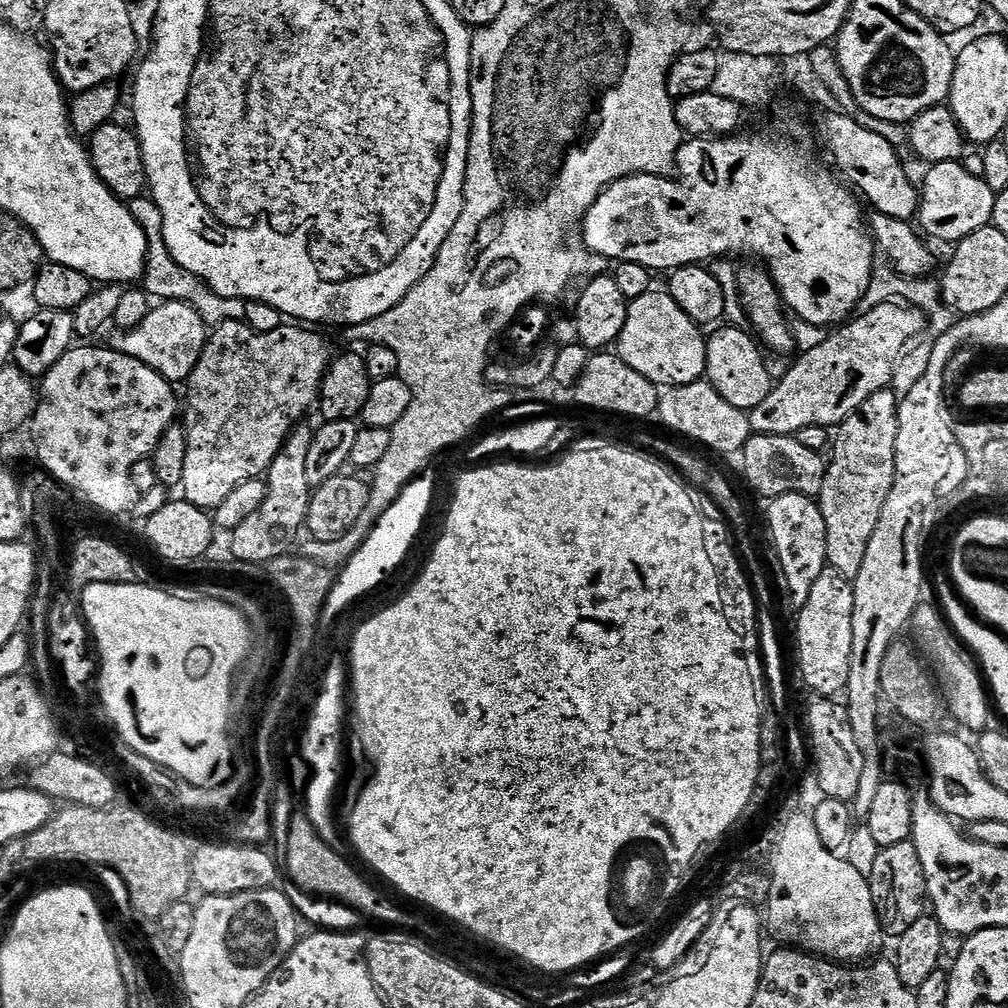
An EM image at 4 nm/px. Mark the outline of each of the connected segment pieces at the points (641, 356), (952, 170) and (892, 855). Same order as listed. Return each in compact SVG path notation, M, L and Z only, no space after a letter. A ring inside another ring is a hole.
M653 290L642 294L642 298L629 303L626 326L622 326L622 334L618 341L618 355L626 362L626 366L638 370L642 378L646 378L661 389L667 390L683 384L694 384L705 375L708 366L706 336L705 333L700 332L703 332L701 325L692 321L684 313L682 306L678 306L678 302L674 302L674 298L669 296L667 291Z
M960 162L933 164L927 171L924 184L922 180L920 188L918 213L918 221L920 220L921 224L919 227L925 237L955 246L970 234L974 234L974 230L982 230L992 224L996 193L990 190L990 186L986 186L984 177L970 174Z
M911 840L898 842L898 846L879 849L873 872L867 876L870 894L873 895L874 910L885 937L899 938L910 929L920 916L925 915L928 887L926 874L922 870L922 858Z

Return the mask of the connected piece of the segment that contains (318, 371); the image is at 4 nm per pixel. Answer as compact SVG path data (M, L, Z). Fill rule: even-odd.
M228 320L224 324L215 325L211 329L206 346L202 350L202 358L198 358L198 366L194 366L194 370L188 375L186 387L188 387L188 413L185 414L184 420L182 416L182 427L186 434L186 470L182 470L182 489L183 499L189 500L194 506L205 510L215 510L223 500L226 494L230 494L230 490L234 486L238 486L247 480L254 480L263 477L268 471L268 467L274 462L274 458L280 452L280 448L288 435L292 433L293 428L305 419L304 415L308 411L313 411L314 405L317 403L320 395L320 383L326 374L328 365L334 359L334 352L328 349L328 344L319 336L319 331L313 330L308 326L292 326L296 328L288 328L281 326L278 330L270 330L269 332L256 332L247 324L238 320Z

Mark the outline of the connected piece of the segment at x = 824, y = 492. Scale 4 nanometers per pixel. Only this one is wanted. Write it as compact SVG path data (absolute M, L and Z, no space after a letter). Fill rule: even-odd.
M891 387L870 394L870 398L862 402L859 410L846 417L835 429L834 439L830 444L832 460L830 456L824 470L824 481L818 503L822 510L822 518L826 518L828 567L838 570L838 574L842 574L842 578L847 580L855 582L858 578L858 570L862 570L862 562L866 559L866 546L870 546L870 538L874 538L874 526L878 526L882 506L886 506L890 486L894 486L897 442L898 397Z

